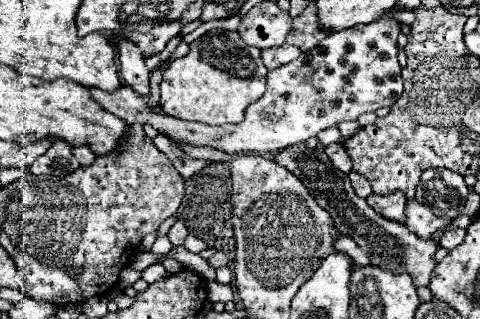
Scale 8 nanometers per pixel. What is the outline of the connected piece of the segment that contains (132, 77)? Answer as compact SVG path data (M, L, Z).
M122 40L120 42L120 78L136 90L140 96L148 96L148 74L150 70L140 56L140 50L134 42Z

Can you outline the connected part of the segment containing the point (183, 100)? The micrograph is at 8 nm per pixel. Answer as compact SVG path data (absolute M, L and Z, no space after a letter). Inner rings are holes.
M210 30L198 40L190 44L190 52L182 58L176 58L170 62L162 82L160 82L160 108L174 118L180 120L194 120L210 126L222 126L222 124L236 124L244 120L244 110L256 102L264 90L266 90L266 66L260 58L260 50L254 46L248 46L238 32L228 30Z

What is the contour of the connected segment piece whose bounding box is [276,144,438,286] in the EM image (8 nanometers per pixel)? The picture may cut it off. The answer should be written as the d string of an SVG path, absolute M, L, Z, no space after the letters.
M304 144L290 146L290 148L282 150L276 156L276 162L280 166L288 168L292 174L296 174L302 180L302 184L308 188L312 198L316 198L316 204L330 214L330 218L334 220L338 230L342 234L350 236L370 256L370 264L372 266L384 268L384 270L396 270L396 274L404 274L406 272L406 274L412 276L414 286L428 286L430 274L432 274L432 270L438 264L436 258L434 258L436 244L432 240L418 238L404 224L392 222L392 220L382 218L380 214L376 214L366 204L364 198L356 196L356 192L350 186L348 174L344 174L338 168L334 168L334 164L326 156L324 148L310 150Z

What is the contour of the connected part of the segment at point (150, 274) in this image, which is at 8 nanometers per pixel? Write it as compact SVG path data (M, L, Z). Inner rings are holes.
M156 262L156 264L148 266L148 268L142 272L142 278L144 278L148 284L152 284L152 282L156 282L156 280L162 278L162 272L164 272L164 266L162 266L160 262Z

